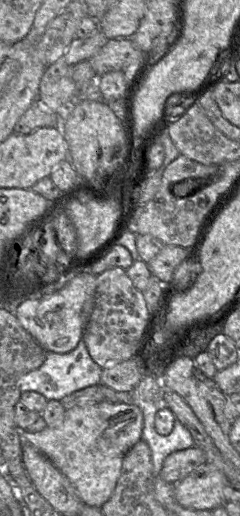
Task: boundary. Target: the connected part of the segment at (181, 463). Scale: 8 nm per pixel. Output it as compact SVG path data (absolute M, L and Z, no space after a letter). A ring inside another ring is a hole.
M196 446L176 451L164 459L159 477L167 483L175 484L205 463L204 452Z

